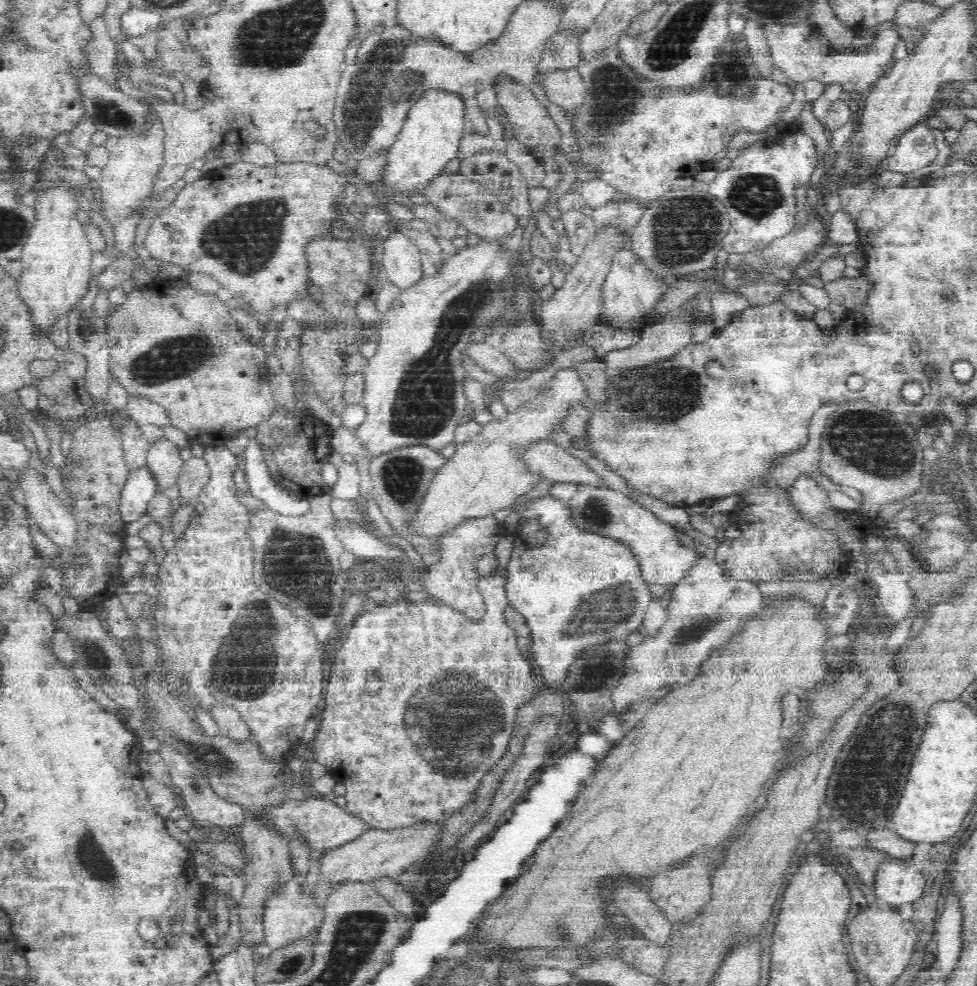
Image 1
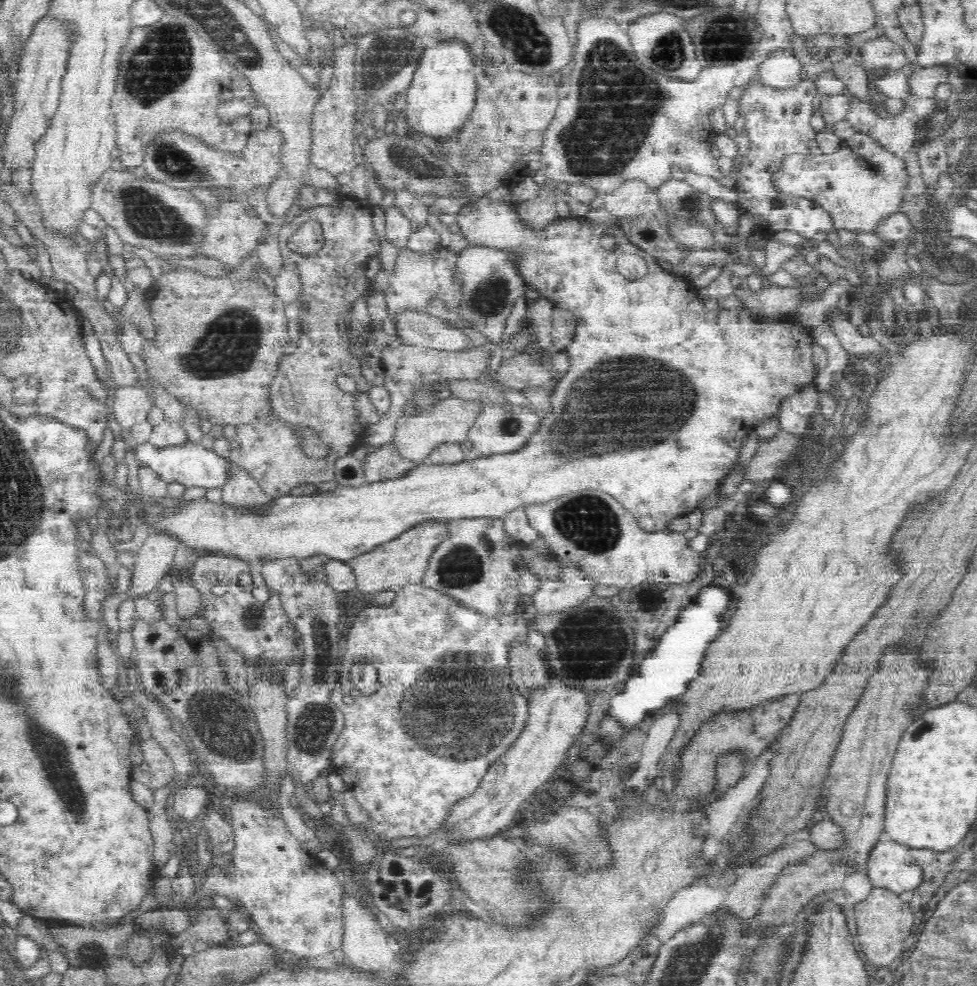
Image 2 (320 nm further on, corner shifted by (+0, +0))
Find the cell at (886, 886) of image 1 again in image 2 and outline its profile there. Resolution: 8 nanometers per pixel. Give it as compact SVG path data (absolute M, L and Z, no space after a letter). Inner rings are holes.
M887 838L881 839L870 851L866 873L873 887L886 889L897 895L909 890L916 892L924 875L922 868L914 862L914 857L910 855L910 847Z

